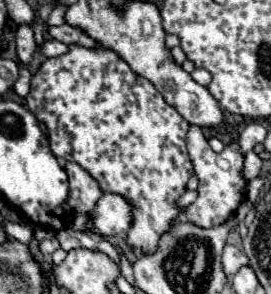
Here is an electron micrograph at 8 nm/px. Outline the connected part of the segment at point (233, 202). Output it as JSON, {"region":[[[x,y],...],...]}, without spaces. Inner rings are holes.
{"region":[[[191,126],[187,132],[187,150],[191,156],[195,174],[199,176],[199,188],[197,188],[199,196],[189,208],[185,208],[185,216],[189,218],[189,222],[193,222],[195,226],[201,226],[201,228],[219,226],[227,220],[227,216],[231,216],[239,208],[239,204],[245,198],[245,184],[247,182],[239,174],[243,168],[243,156],[239,154],[239,146],[237,146],[237,142],[231,142],[229,148],[225,148],[221,154],[217,154],[211,150],[201,128]],[[227,178],[229,178],[229,186],[227,186]]]}

